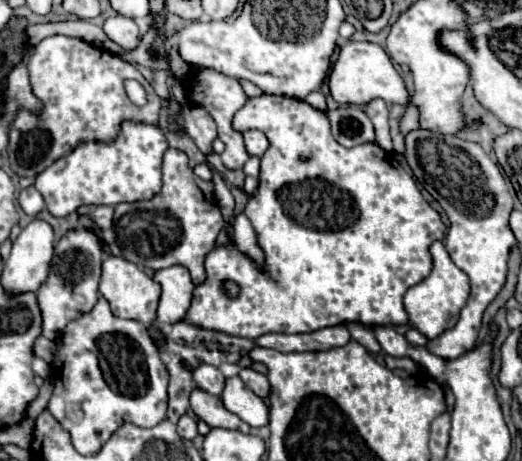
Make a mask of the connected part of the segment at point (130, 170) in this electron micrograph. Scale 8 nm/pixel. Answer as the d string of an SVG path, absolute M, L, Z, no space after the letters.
M122 122L120 134L112 142L100 142L100 140L88 140L80 142L70 154L54 160L44 172L36 176L36 188L44 196L46 208L52 216L68 216L76 212L84 204L94 206L116 206L120 202L138 202L138 200L150 200L156 196L162 188L162 156L168 150L168 142L164 136L164 130L158 124L144 124L144 122Z

